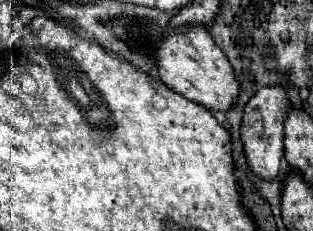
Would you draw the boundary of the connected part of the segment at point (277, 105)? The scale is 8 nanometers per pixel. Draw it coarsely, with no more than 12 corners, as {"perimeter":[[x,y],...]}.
{"perimeter":[[284,88],[258,90],[240,140],[250,172],[272,182],[284,156]]}

